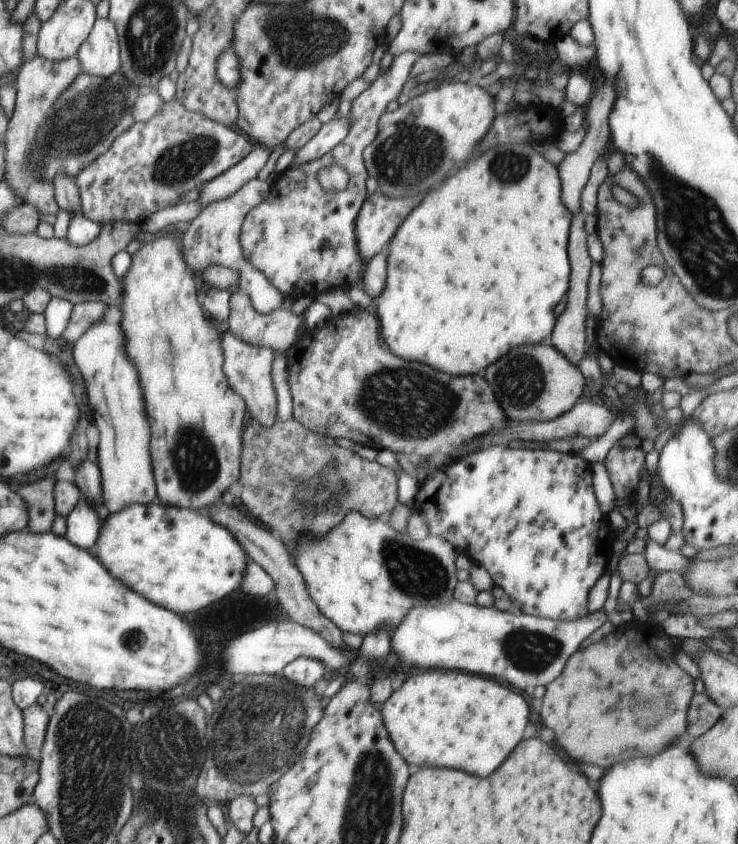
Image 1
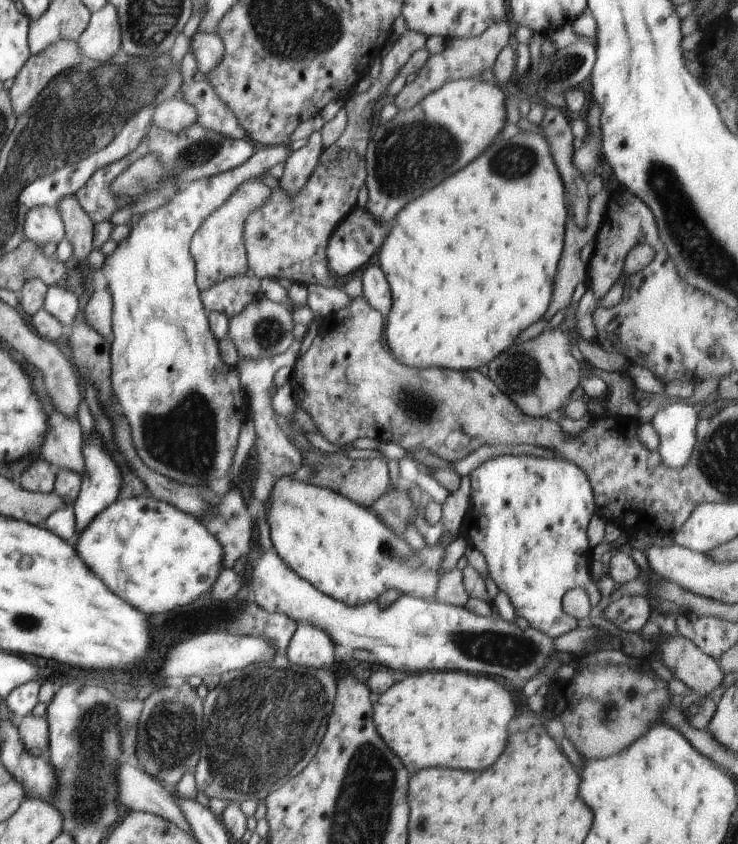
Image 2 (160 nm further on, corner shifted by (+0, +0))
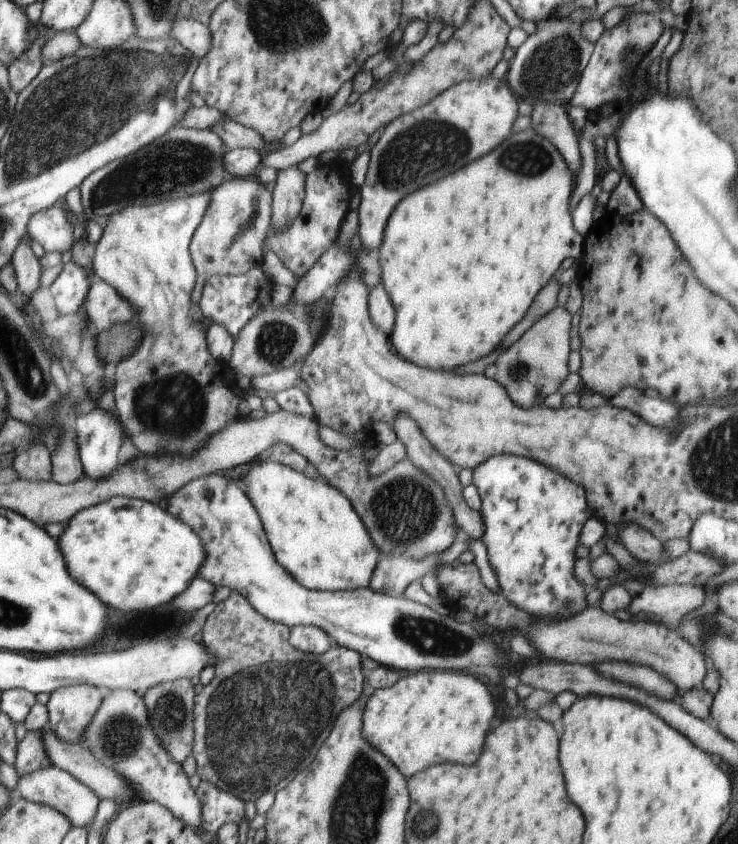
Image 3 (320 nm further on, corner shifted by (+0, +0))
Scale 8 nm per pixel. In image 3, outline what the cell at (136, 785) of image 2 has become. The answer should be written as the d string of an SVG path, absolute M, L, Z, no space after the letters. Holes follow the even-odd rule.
M46 727L42 728L43 747L47 752L48 758L54 767L71 774L78 782L85 784L89 789L92 789L100 799L118 799L124 801L126 808L135 802L133 791L127 786L127 783L122 777L112 768L101 764L101 762L87 749L81 746L80 742L67 743L57 739L56 733Z

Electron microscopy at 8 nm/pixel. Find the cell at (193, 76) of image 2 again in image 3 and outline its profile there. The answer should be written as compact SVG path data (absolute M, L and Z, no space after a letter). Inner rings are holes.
M226 116L220 119L212 130L218 133L226 148L230 150L247 148L264 153L272 149L272 144L267 144L259 132L256 132L253 128L242 126Z

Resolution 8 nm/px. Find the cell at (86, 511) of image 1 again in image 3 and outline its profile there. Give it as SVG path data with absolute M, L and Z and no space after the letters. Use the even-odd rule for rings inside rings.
M95 407L84 416L78 416L78 420L74 422L74 430L79 444L79 455L83 464L85 474L89 477L100 480L107 477L116 470L116 466L120 464L120 448L126 440L126 434L118 422L116 413L107 411L101 407Z

